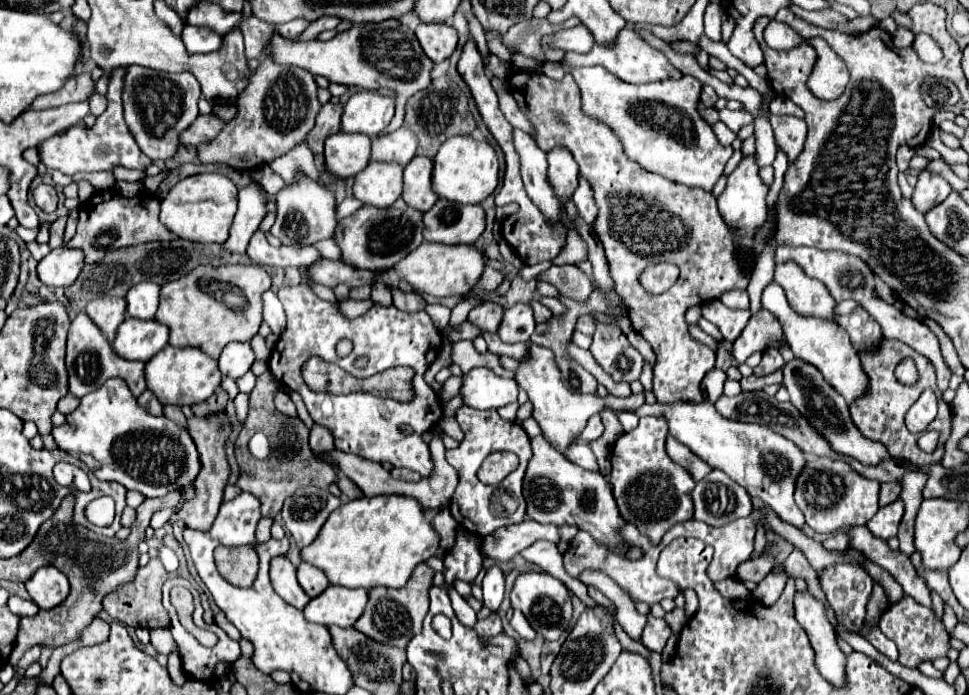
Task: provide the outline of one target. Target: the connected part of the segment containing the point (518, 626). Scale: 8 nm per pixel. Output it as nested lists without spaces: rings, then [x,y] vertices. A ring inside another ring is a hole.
[[[515,611],[511,617],[511,627],[525,639],[535,639],[535,631],[531,629],[531,625],[527,623],[527,619],[523,617],[521,611]]]

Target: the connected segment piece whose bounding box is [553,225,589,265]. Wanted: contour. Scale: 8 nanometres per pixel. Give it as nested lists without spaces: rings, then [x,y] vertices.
[[[571,225],[571,229],[567,231],[569,233],[569,239],[565,243],[565,249],[553,259],[555,265],[561,265],[561,263],[579,263],[579,261],[587,261],[587,243],[581,239],[581,235],[577,233],[575,225]]]

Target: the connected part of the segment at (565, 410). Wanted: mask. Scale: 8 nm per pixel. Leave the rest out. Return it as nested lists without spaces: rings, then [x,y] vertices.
[[[529,345],[527,357],[523,361],[519,361],[519,367],[515,371],[515,379],[517,383],[527,391],[529,401],[533,403],[533,419],[541,425],[543,435],[549,439],[549,443],[553,447],[557,447],[559,451],[565,451],[573,441],[575,435],[581,433],[581,429],[585,429],[585,423],[591,415],[599,413],[603,407],[609,407],[615,410],[629,409],[635,411],[645,404],[645,395],[643,392],[631,394],[627,398],[616,397],[608,394],[606,397],[599,395],[577,395],[565,389],[565,385],[561,383],[561,373],[557,369],[555,357],[551,349],[539,347],[539,345]]]

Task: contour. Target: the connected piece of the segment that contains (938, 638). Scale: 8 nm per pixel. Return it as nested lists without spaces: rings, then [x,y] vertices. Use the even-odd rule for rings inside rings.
[[[903,597],[899,603],[889,609],[889,613],[883,615],[883,633],[895,641],[899,647],[899,663],[917,667],[921,661],[933,661],[937,657],[945,657],[949,651],[949,635],[943,627],[943,623],[935,617],[935,613],[919,603],[915,603],[911,597]]]

